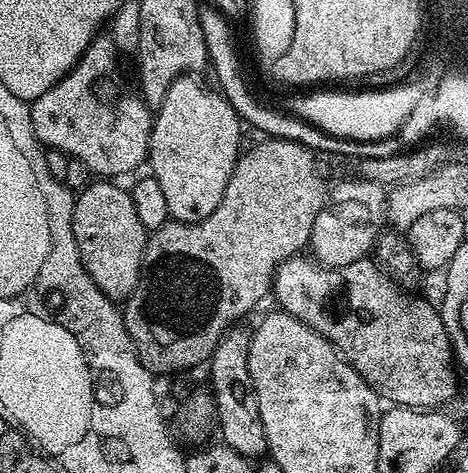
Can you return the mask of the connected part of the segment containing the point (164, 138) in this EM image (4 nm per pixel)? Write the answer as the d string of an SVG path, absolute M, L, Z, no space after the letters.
M185 76L176 78L170 84L170 88L166 92L166 96L160 101L158 109L155 111L152 119L152 130L149 132L149 149L147 161L152 164L150 170L151 177L158 180L158 184L162 187L162 192L166 195L166 208L169 215L178 222L200 222L206 216L210 216L210 212L214 212L214 208L218 208L218 204L222 200L222 196L228 187L228 181L232 175L232 169L236 166L236 159L242 153L242 145L240 146L240 128L242 128L242 121L239 115L236 114L235 108L230 105L224 95L219 89L207 86L204 82L199 82L199 77Z

